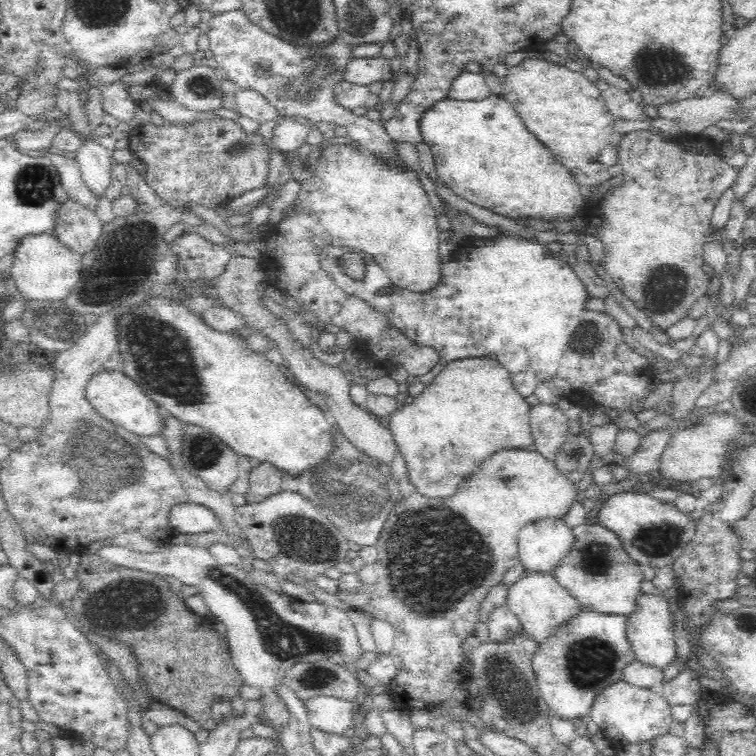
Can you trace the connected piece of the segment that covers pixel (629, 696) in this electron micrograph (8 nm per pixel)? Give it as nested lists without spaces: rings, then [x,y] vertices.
[[[624,680],[609,684],[602,692],[597,694],[589,716],[599,726],[599,731],[603,736],[612,744],[623,742],[626,746],[646,742],[651,738],[656,738],[659,734],[664,734],[673,722],[671,705],[661,697],[658,689],[640,688],[633,684],[628,684]]]

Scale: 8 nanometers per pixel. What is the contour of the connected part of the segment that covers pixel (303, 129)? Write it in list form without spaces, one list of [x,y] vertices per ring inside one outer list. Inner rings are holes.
[[[278,116],[278,124],[273,130],[272,146],[280,153],[292,152],[307,143],[309,128],[293,117]]]

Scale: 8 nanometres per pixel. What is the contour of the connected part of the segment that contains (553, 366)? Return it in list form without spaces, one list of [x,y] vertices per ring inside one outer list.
[[[500,234],[484,242],[485,245],[479,247],[460,247],[452,260],[442,262],[442,279],[429,293],[391,287],[382,268],[366,253],[361,253],[364,276],[360,279],[349,276],[340,265],[346,250],[337,246],[328,246],[321,253],[320,266],[338,288],[362,298],[372,309],[381,312],[408,340],[418,346],[436,349],[438,364],[408,383],[407,394],[412,397],[418,396],[449,362],[480,357],[492,358],[506,368],[515,391],[523,397],[534,394],[538,382],[551,382],[576,405],[605,406],[613,414],[620,415],[630,410],[634,402],[650,396],[652,390],[648,388],[648,382],[652,380],[653,369],[648,358],[627,347],[622,327],[616,319],[586,307],[591,296],[565,260],[556,258],[545,244],[518,235]]]

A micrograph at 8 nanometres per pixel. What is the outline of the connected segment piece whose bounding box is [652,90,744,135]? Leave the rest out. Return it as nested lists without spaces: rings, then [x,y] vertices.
[[[723,90],[710,91],[704,97],[668,102],[652,114],[678,123],[684,135],[703,134],[704,129],[718,121],[742,121],[744,107]]]

